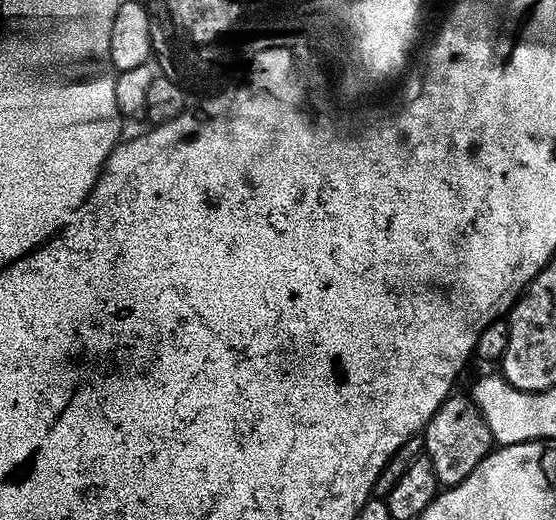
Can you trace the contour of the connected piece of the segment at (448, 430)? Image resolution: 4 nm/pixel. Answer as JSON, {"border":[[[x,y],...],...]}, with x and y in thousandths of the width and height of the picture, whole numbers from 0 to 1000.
{"border":[[[808,760],[799,779],[777,798],[773,812],[763,821],[759,844],[761,875],[781,896],[781,912],[793,933],[829,931],[836,919],[887,867],[888,848],[867,796],[840,760]]]}

